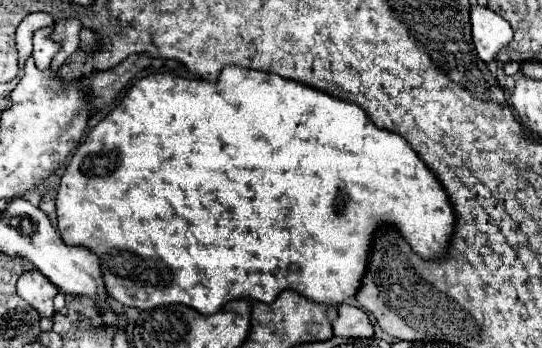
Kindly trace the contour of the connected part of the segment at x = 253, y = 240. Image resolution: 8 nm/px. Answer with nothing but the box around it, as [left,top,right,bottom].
[56,65,456,315]

